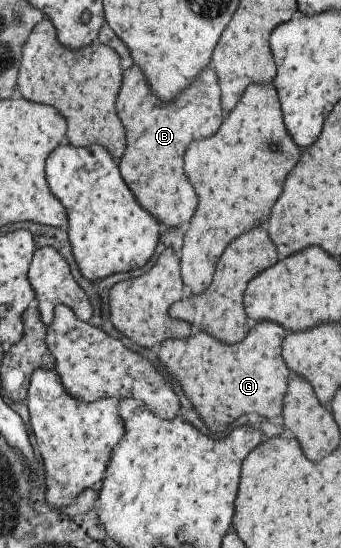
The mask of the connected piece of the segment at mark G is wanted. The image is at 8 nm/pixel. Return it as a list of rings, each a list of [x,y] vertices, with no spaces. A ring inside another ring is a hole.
[[[255,323],[247,337],[237,345],[223,345],[205,333],[197,333],[185,341],[163,340],[157,357],[160,366],[167,371],[177,385],[185,389],[185,397],[193,403],[193,409],[209,431],[223,433],[231,421],[245,413],[257,413],[261,417],[280,417],[282,399],[288,384],[289,372],[281,361],[281,339],[285,331],[275,323]],[[225,381],[225,383],[211,383]],[[217,385],[217,389],[213,389]],[[217,391],[215,395],[211,395]]]

